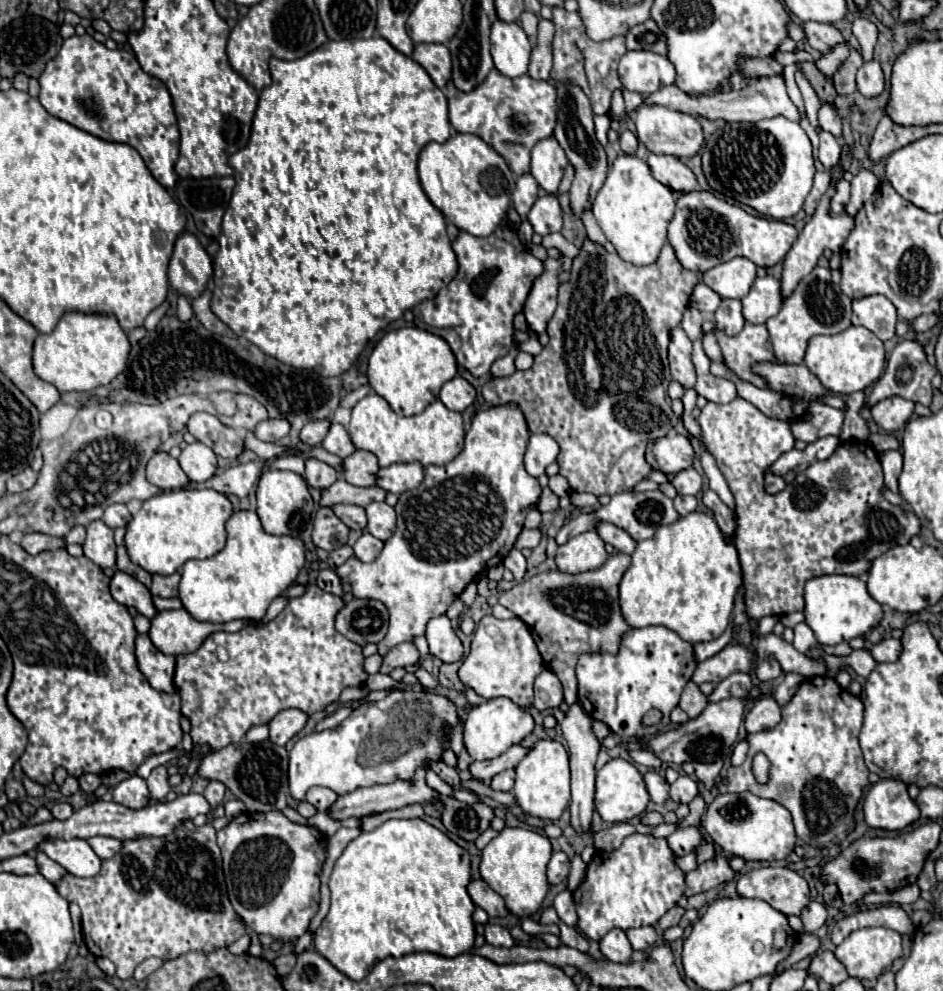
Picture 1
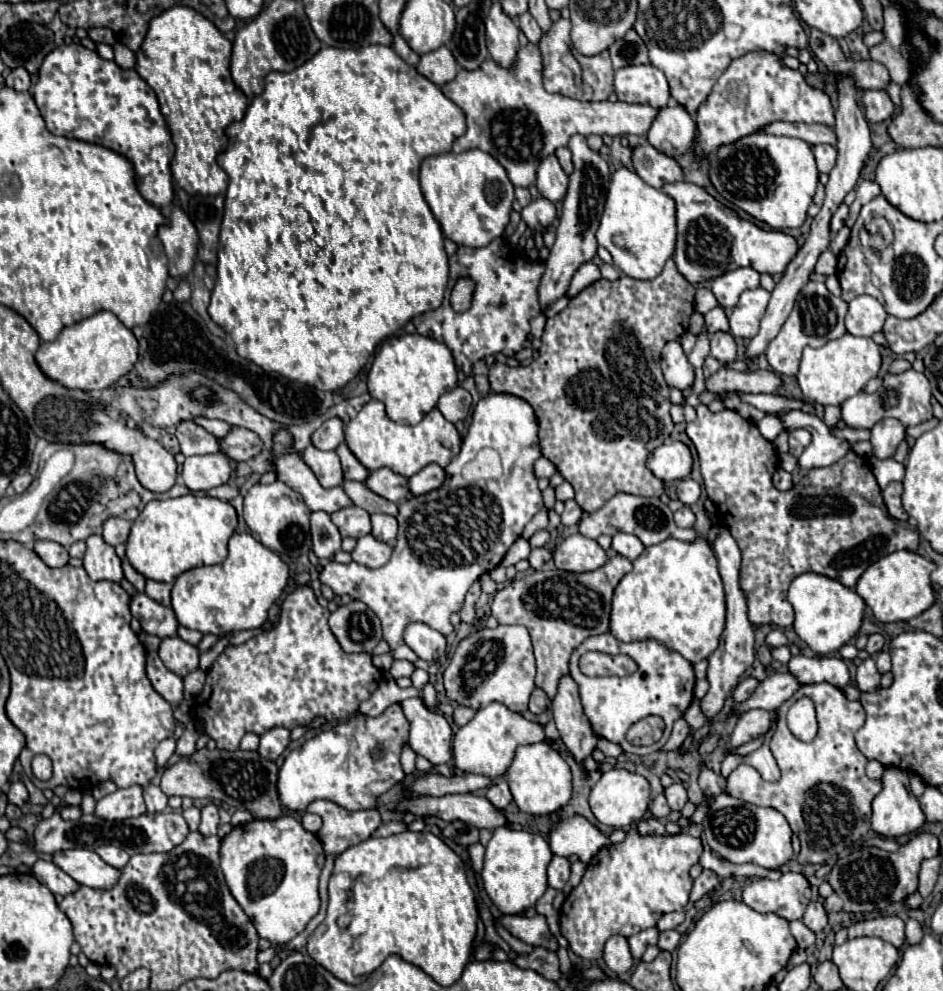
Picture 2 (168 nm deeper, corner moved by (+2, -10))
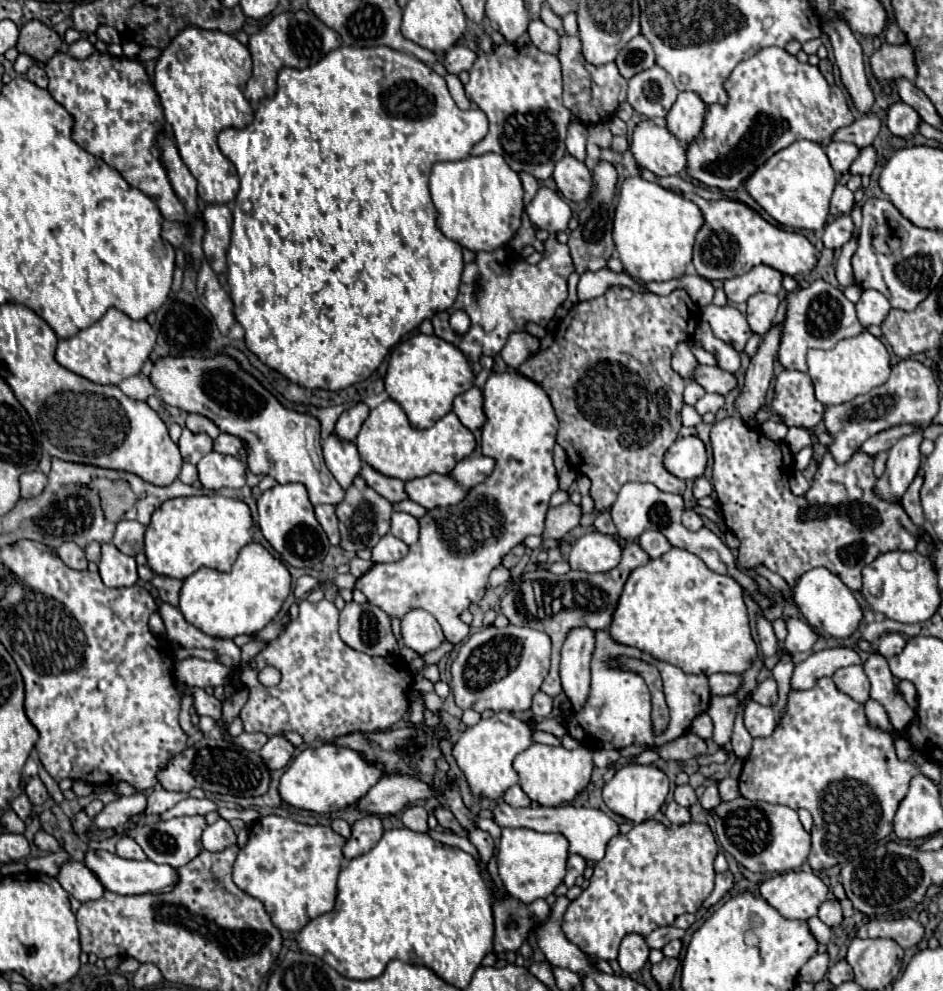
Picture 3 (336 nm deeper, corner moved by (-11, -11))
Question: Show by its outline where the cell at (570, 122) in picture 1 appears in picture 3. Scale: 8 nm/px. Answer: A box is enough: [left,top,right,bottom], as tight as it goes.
[569,159,617,275]

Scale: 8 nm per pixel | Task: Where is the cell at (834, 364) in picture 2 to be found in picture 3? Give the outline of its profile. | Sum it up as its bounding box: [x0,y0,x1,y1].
[807,331,891,407]

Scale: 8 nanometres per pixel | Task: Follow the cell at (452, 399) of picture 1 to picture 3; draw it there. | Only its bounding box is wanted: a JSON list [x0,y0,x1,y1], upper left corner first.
[453,387,485,431]

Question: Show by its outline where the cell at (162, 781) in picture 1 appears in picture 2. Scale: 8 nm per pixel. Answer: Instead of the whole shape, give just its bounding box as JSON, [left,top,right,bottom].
[144,784,168,812]

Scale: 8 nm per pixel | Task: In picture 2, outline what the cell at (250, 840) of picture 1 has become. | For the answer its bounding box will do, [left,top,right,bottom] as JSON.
[220,816,324,944]

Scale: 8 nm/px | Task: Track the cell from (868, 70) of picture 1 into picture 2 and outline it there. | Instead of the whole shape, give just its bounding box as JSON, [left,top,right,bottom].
[862,90,896,122]

